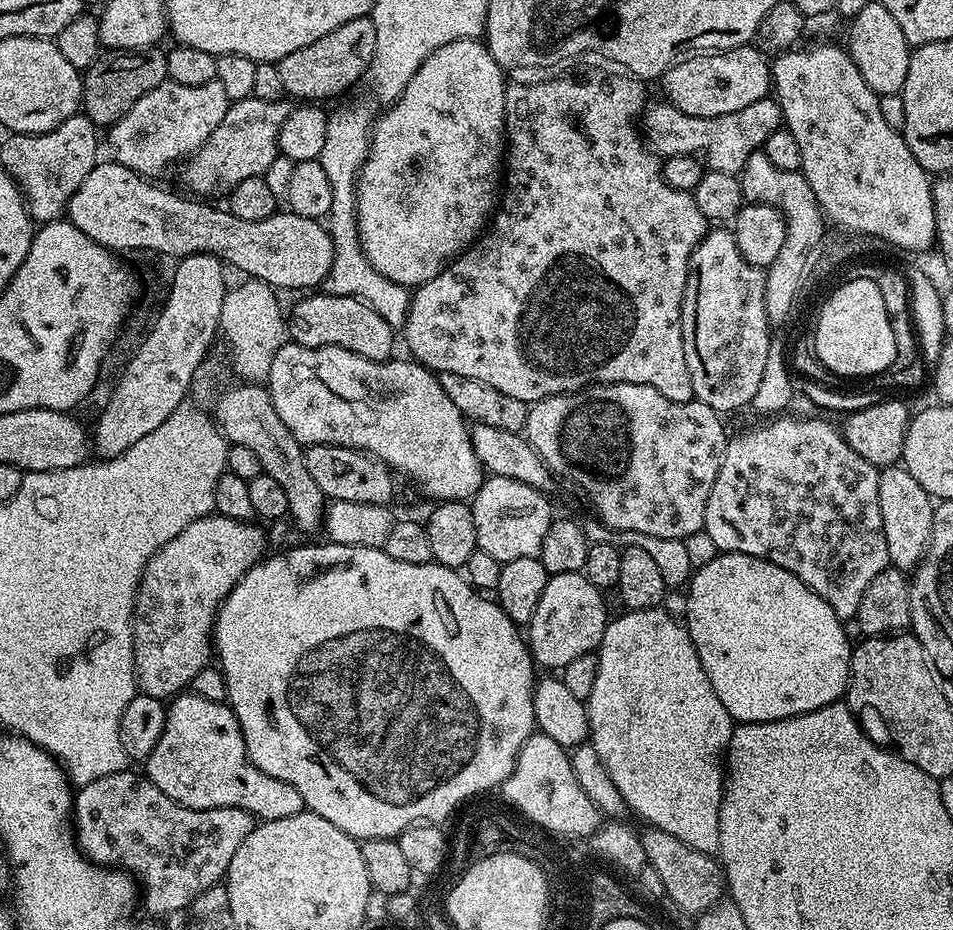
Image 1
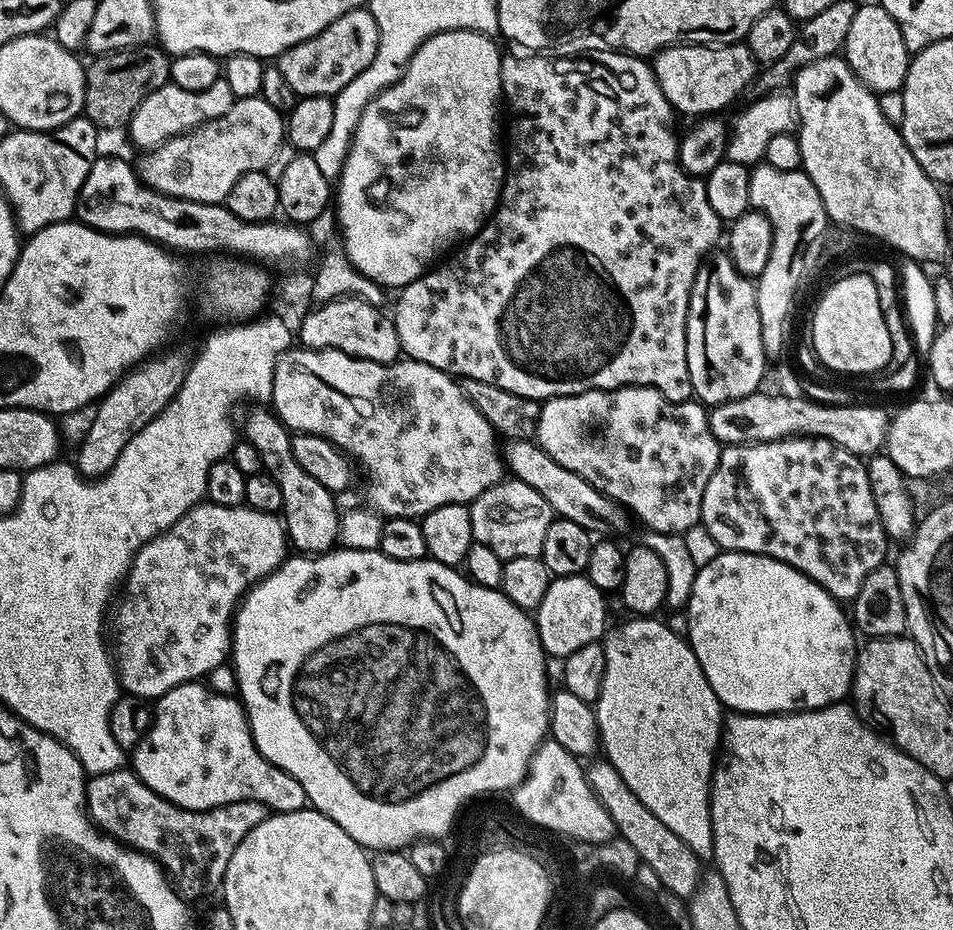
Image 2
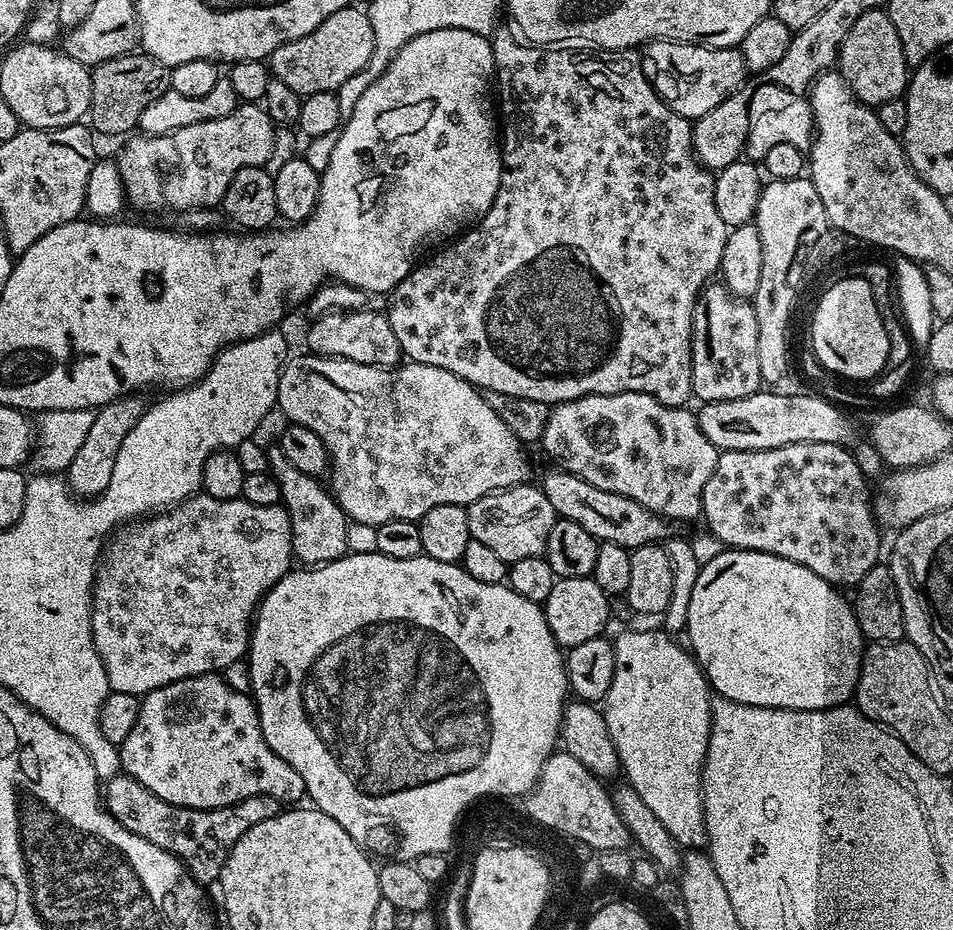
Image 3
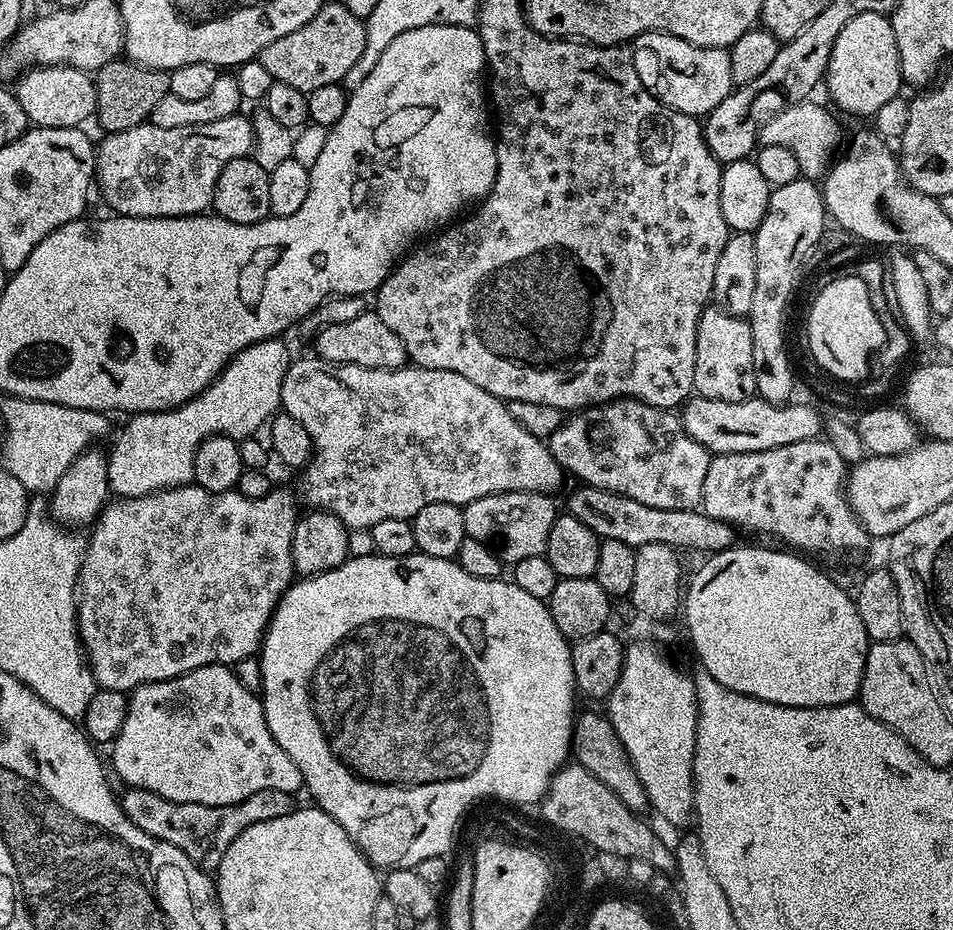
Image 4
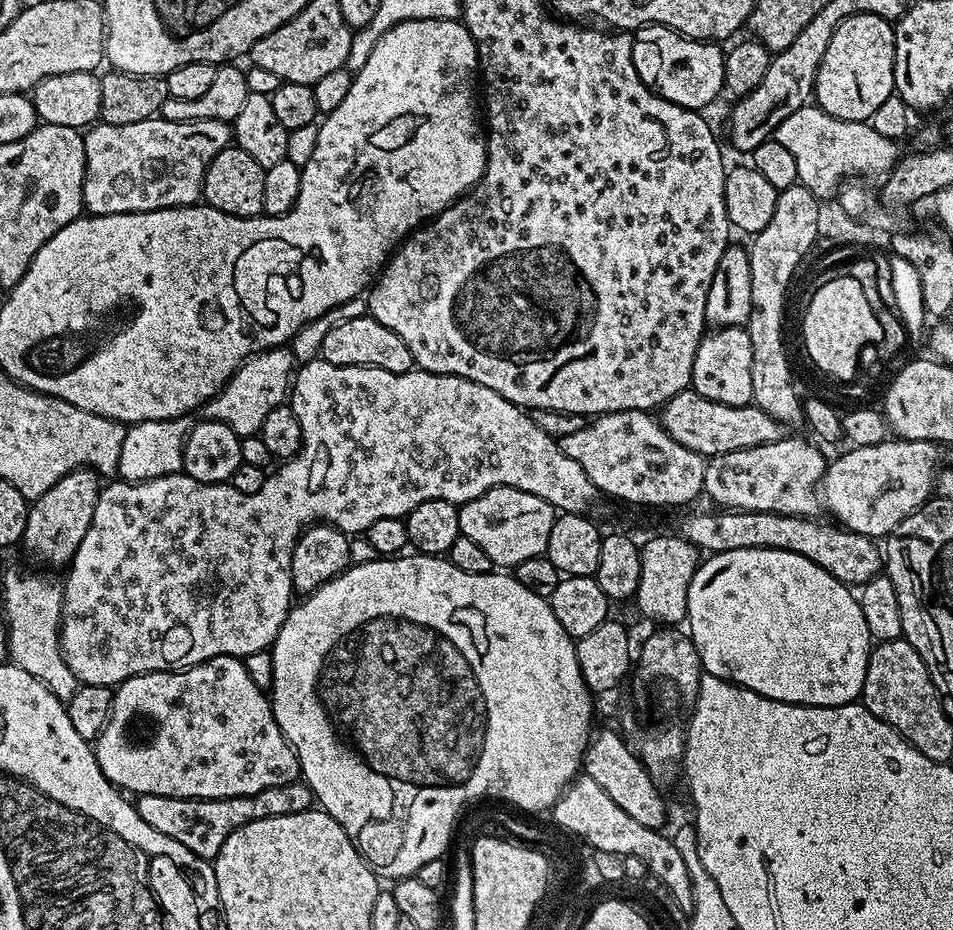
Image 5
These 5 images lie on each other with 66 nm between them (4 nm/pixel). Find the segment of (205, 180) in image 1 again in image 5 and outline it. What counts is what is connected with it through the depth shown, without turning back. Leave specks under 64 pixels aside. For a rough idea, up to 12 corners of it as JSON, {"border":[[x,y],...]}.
{"border":[[222,120],[83,133],[91,215],[181,208],[233,143]]}

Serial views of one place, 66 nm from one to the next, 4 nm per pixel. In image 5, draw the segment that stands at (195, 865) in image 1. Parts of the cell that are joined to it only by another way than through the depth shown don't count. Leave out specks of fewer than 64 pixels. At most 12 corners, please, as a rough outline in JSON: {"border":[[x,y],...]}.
{"border":[[297,778],[225,800],[137,795],[142,822],[212,862],[249,820],[313,807]]}

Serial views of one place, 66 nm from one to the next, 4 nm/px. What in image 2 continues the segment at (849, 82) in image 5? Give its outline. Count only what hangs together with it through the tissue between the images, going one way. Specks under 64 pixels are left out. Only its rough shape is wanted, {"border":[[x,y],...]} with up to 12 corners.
{"border":[[879,2],[861,3],[842,55],[879,94],[903,89],[910,53]]}

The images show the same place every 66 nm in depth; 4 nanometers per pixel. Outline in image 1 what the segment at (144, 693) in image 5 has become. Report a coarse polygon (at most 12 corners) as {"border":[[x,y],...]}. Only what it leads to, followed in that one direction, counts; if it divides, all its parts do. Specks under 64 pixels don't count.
{"border":[[227,703],[167,705],[146,775],[187,808],[305,811]]}

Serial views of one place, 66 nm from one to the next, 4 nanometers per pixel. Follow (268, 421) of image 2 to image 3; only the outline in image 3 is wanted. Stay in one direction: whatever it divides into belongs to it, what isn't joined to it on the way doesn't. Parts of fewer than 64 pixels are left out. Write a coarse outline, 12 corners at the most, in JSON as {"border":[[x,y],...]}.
{"border":[[279,446],[268,467],[301,565],[348,552],[349,518]]}

